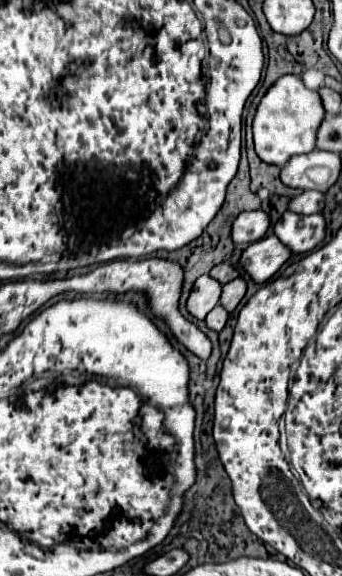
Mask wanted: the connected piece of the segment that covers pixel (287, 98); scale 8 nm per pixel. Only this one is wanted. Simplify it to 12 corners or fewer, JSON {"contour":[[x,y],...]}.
{"contour":[[300,75],[280,77],[254,115],[264,163],[316,149],[324,105]]}

